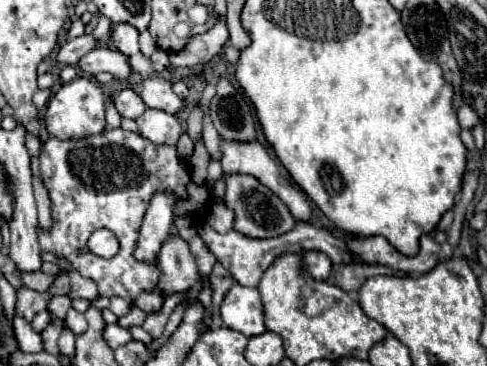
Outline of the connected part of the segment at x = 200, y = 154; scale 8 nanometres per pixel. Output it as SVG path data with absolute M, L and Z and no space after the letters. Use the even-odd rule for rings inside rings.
M202 141L194 145L194 155L190 157L190 177L196 185L202 185L206 181L206 165L210 161L210 155L206 153L206 147Z

